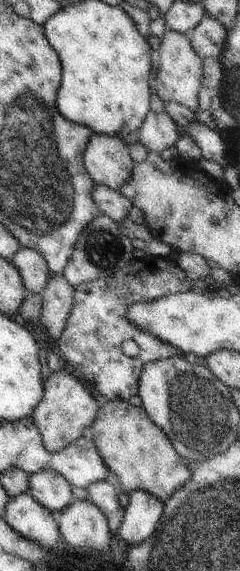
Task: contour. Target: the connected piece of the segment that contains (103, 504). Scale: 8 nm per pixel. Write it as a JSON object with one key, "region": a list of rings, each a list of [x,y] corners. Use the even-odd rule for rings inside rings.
{"region":[[[99,481],[87,487],[88,499],[99,508],[108,520],[109,530],[115,535],[121,528],[125,509],[119,505],[113,485]]]}

